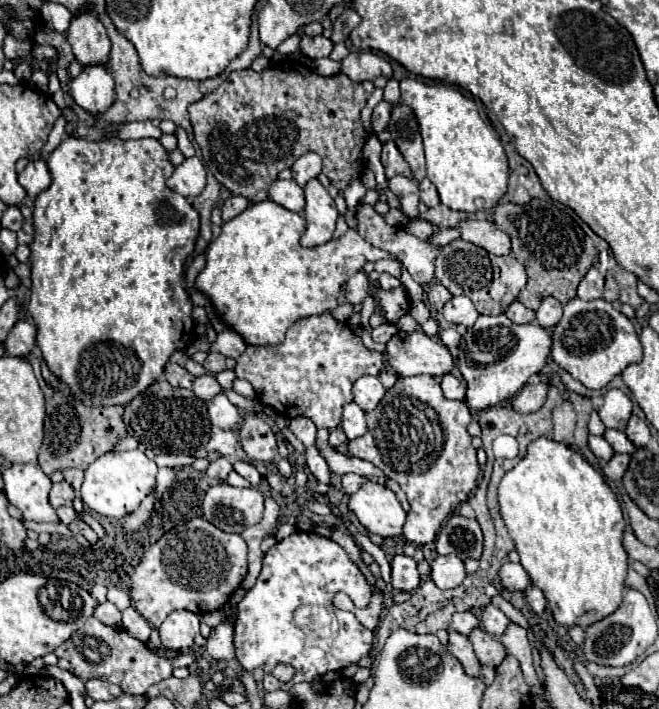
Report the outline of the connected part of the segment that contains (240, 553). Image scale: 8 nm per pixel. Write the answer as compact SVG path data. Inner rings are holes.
M192 518L186 524L174 526L158 542L146 548L140 564L134 568L130 576L132 606L154 628L174 610L190 610L194 614L220 610L240 588L240 582L248 572L246 554L248 548L240 534L226 534L206 518Z

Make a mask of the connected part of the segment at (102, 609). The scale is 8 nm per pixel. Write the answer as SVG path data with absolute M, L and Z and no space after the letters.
M104 602L104 604L98 604L96 610L94 610L94 616L108 624L108 626L122 626L122 614L120 610L112 604L112 602Z

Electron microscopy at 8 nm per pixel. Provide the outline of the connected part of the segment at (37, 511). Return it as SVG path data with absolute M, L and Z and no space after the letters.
M12 464L4 468L4 494L26 520L60 522L48 500L50 488L52 482L38 464Z

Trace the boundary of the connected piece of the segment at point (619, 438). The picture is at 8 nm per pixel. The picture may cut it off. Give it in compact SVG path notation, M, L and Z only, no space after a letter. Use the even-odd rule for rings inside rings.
M606 430L604 438L606 438L608 444L614 448L614 452L626 452L626 454L632 454L632 452L638 450L634 444L630 444L630 440L626 438L626 434L624 434L622 430Z

